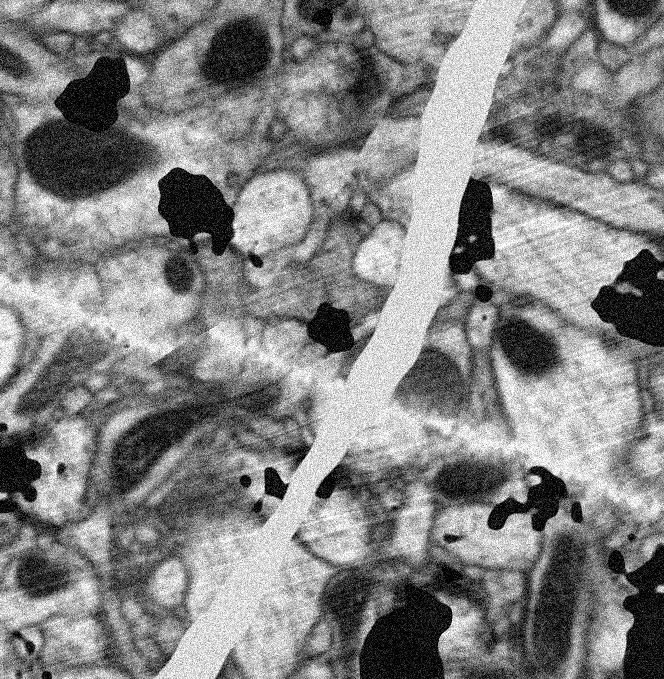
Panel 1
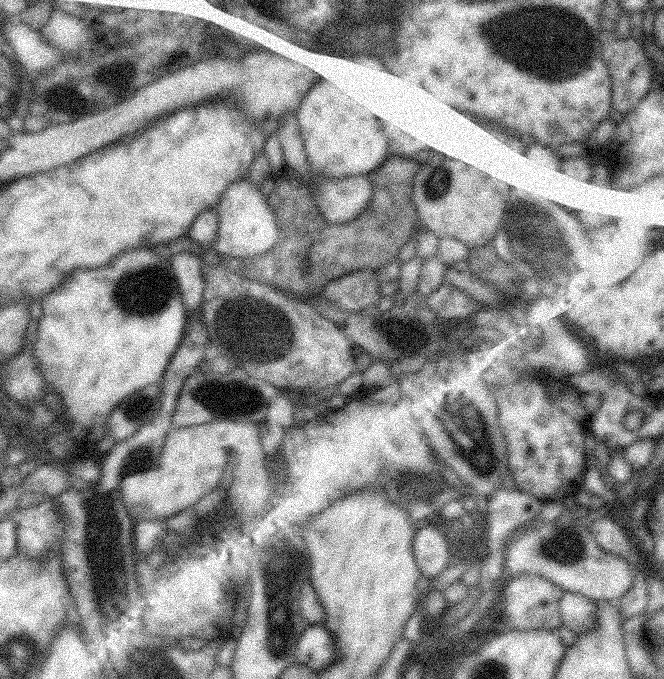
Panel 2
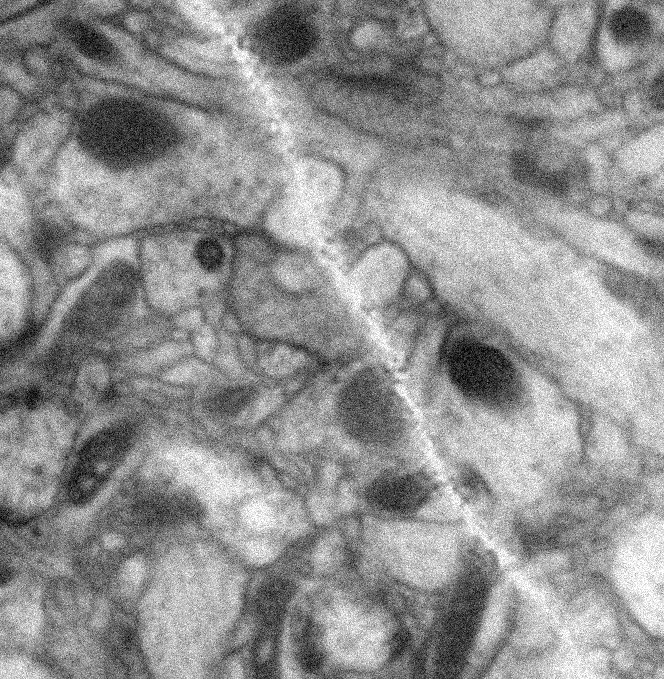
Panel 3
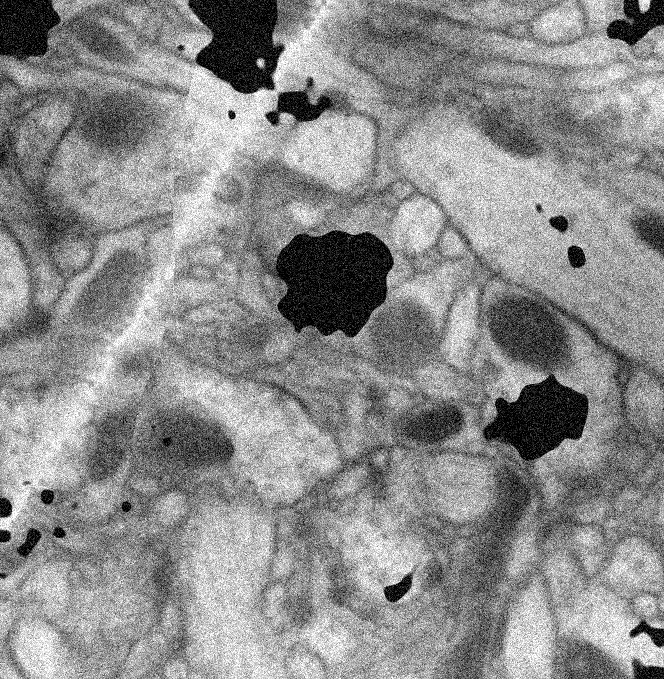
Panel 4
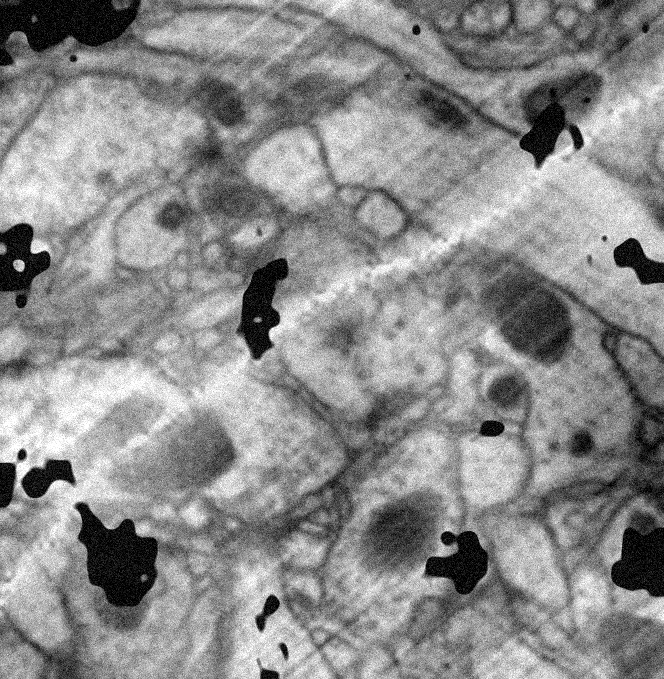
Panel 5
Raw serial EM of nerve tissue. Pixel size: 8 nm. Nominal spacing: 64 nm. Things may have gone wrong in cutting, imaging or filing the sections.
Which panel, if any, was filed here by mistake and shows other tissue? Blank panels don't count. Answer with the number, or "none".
none

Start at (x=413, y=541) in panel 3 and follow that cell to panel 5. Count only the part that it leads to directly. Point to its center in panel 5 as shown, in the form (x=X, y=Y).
(x=493, y=469)

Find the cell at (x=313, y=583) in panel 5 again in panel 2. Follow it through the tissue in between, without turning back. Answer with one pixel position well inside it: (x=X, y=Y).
(x=315, y=648)

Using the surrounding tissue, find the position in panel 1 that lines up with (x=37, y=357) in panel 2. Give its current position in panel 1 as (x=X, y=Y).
(x=643, y=426)

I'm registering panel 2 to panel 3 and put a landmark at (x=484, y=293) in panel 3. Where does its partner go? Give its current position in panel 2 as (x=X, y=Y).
(x=142, y=221)

